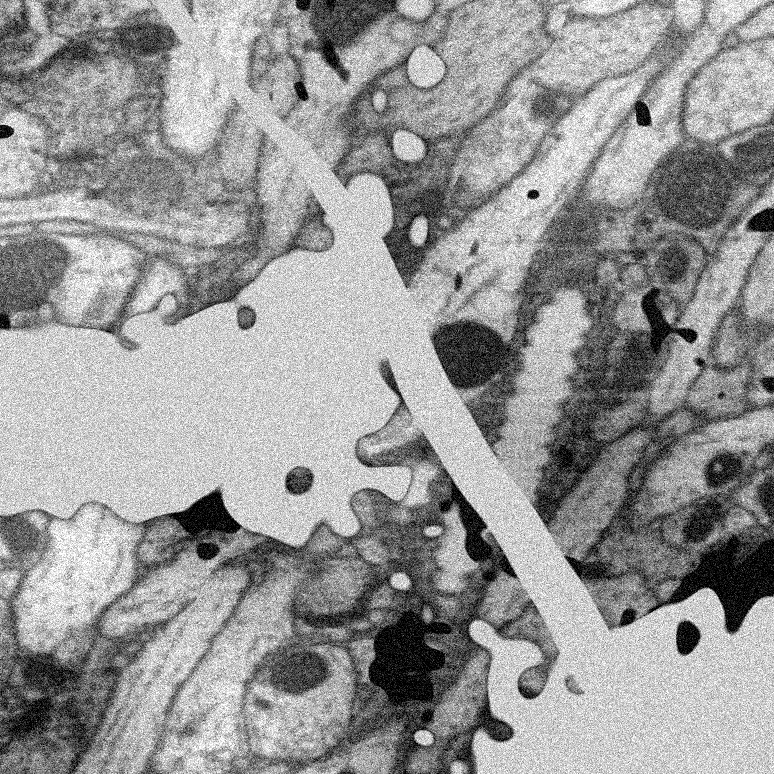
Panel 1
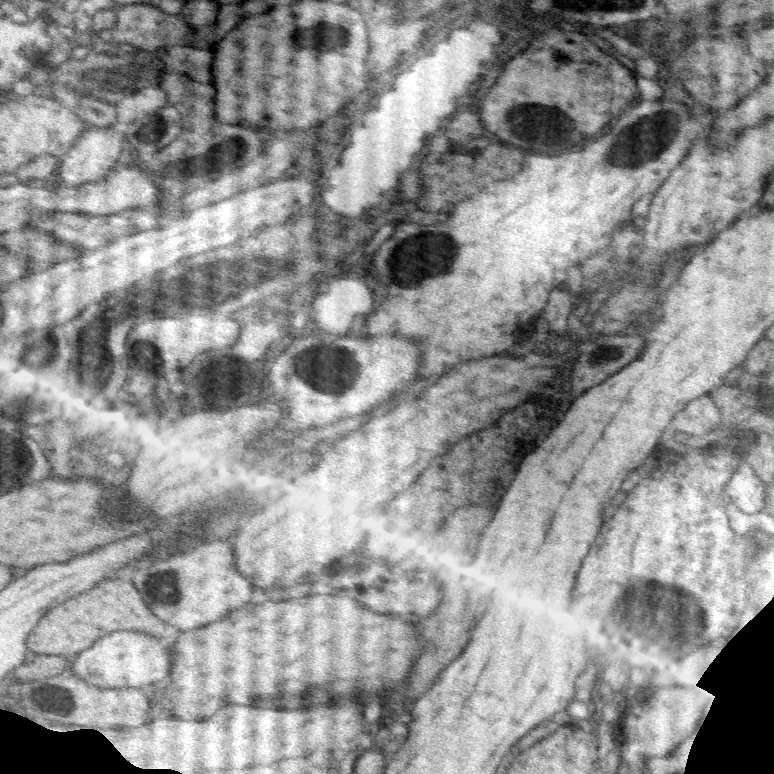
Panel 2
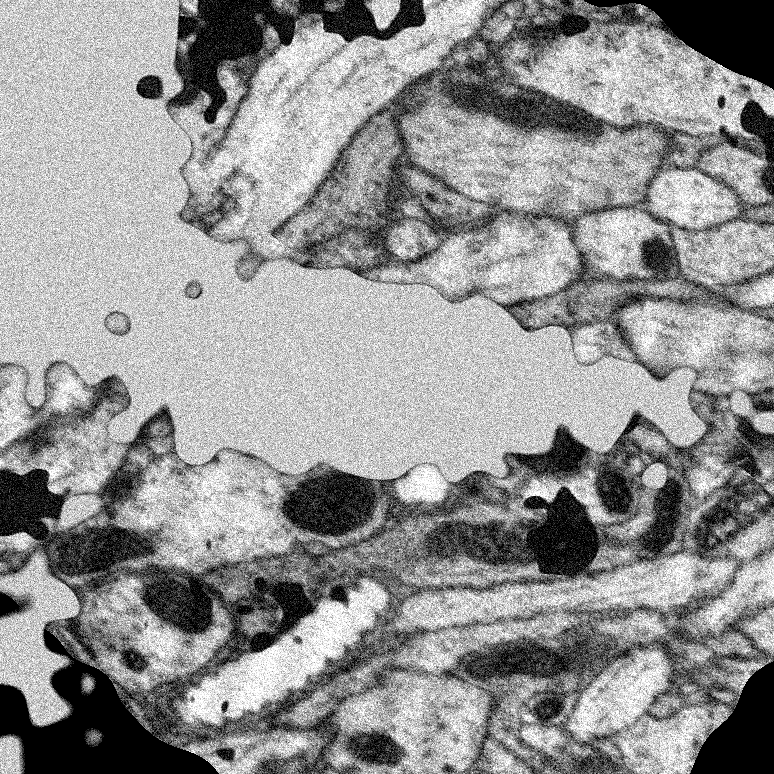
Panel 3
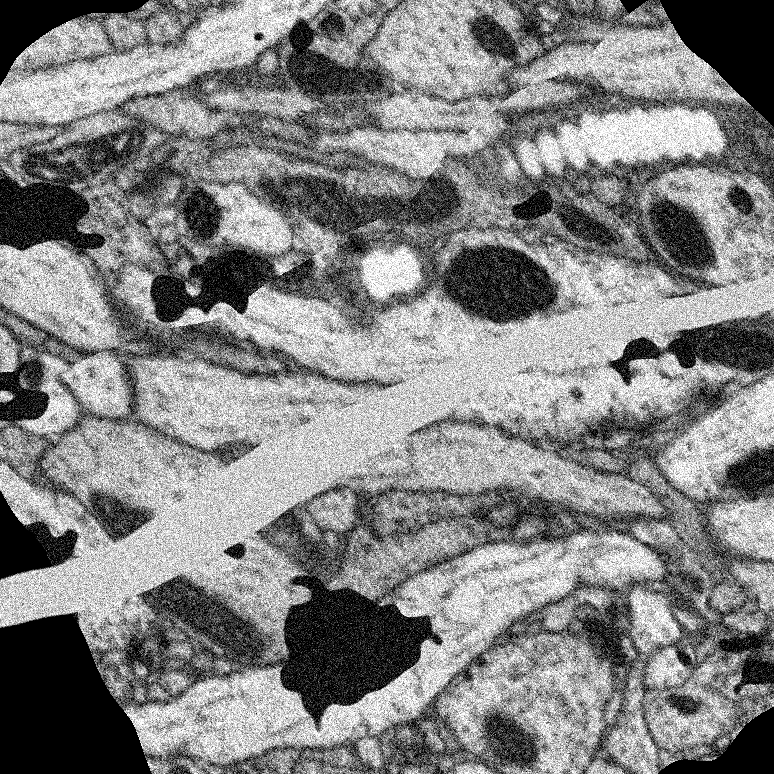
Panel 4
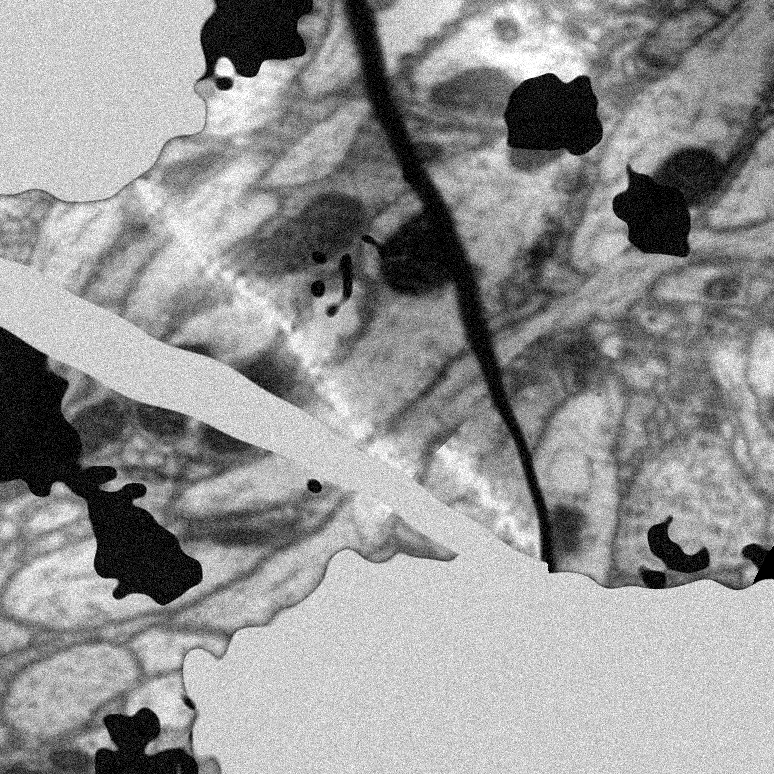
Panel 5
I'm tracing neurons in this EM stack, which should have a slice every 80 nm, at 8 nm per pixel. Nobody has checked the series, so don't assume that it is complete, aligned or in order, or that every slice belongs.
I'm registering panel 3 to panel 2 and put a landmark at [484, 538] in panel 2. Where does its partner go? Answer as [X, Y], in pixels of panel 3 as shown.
[306, 195]

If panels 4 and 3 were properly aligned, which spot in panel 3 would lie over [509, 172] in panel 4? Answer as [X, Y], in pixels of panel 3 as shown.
[353, 603]

